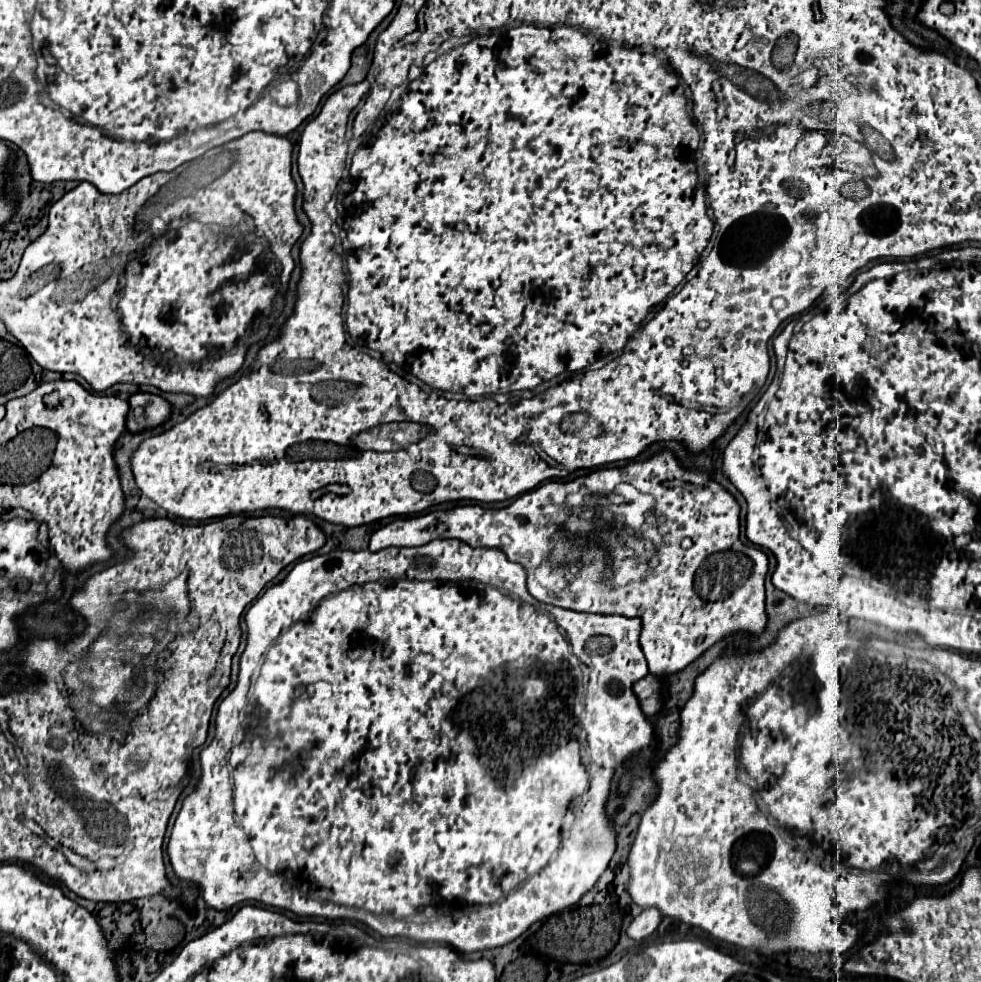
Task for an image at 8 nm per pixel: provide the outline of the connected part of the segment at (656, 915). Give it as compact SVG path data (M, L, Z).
M644 910L642 914L638 914L630 922L630 926L626 928L626 934L632 940L642 940L642 938L650 936L658 924L660 924L660 912L658 910Z

